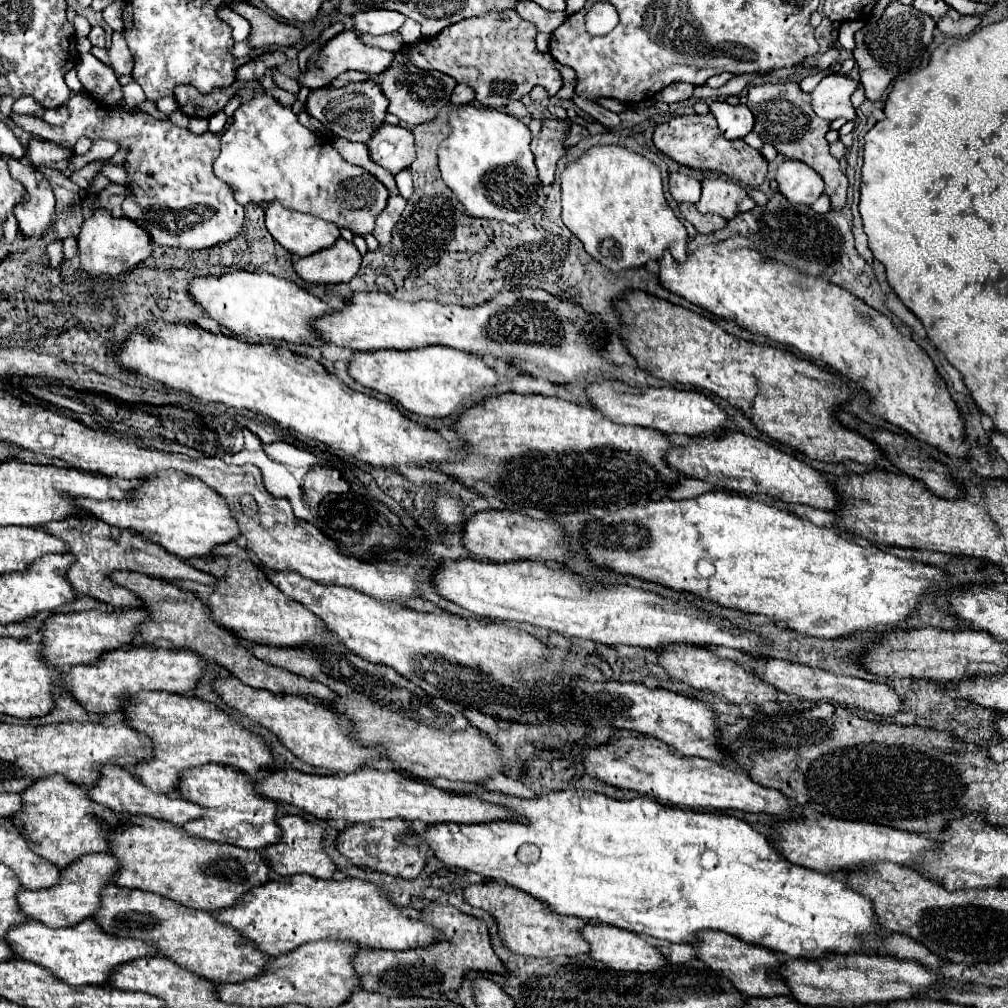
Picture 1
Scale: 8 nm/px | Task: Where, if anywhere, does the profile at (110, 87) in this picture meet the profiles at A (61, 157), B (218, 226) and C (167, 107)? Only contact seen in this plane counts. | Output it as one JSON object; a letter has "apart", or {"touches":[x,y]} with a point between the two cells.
{"A":"apart","B":{"touches":[99,101]},"C":"apart"}

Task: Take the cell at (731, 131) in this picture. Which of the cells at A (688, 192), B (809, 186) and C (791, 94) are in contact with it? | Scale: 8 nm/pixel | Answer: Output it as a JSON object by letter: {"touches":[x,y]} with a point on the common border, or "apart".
{"A":"apart","B":"apart","C":{"touches":[752,115]}}

